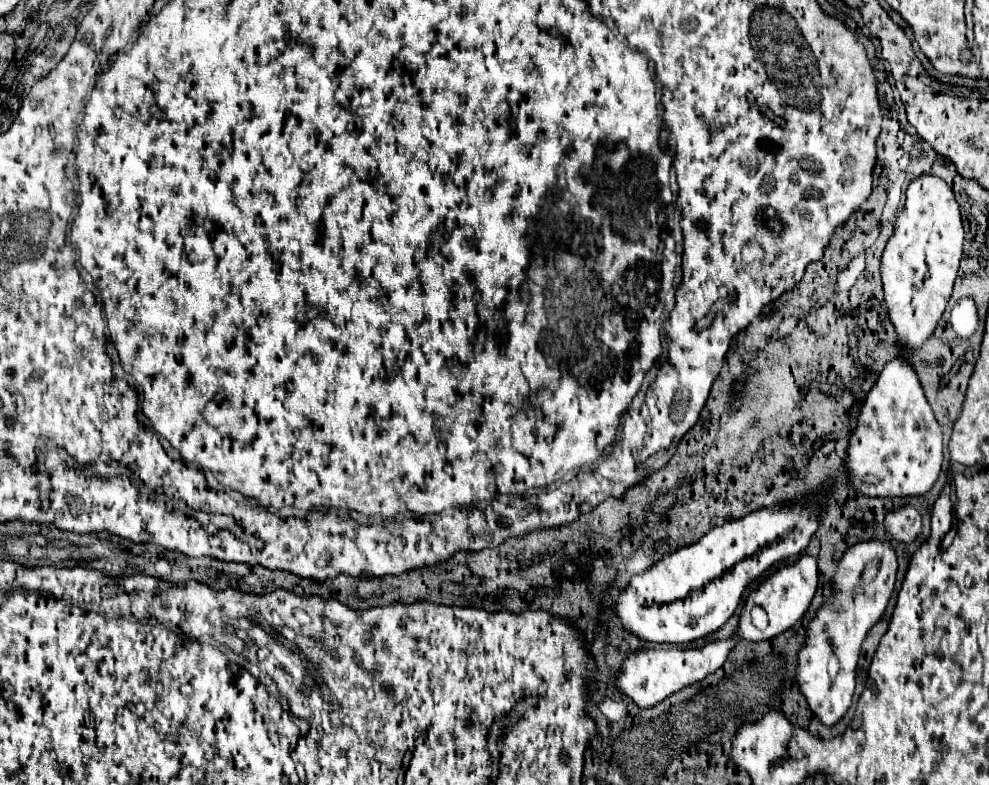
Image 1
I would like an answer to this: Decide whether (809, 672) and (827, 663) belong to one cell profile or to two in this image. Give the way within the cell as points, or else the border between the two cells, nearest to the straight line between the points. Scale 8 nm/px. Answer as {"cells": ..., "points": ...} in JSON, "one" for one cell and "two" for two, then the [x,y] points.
{"cells":"one","points":[[818,667]]}

